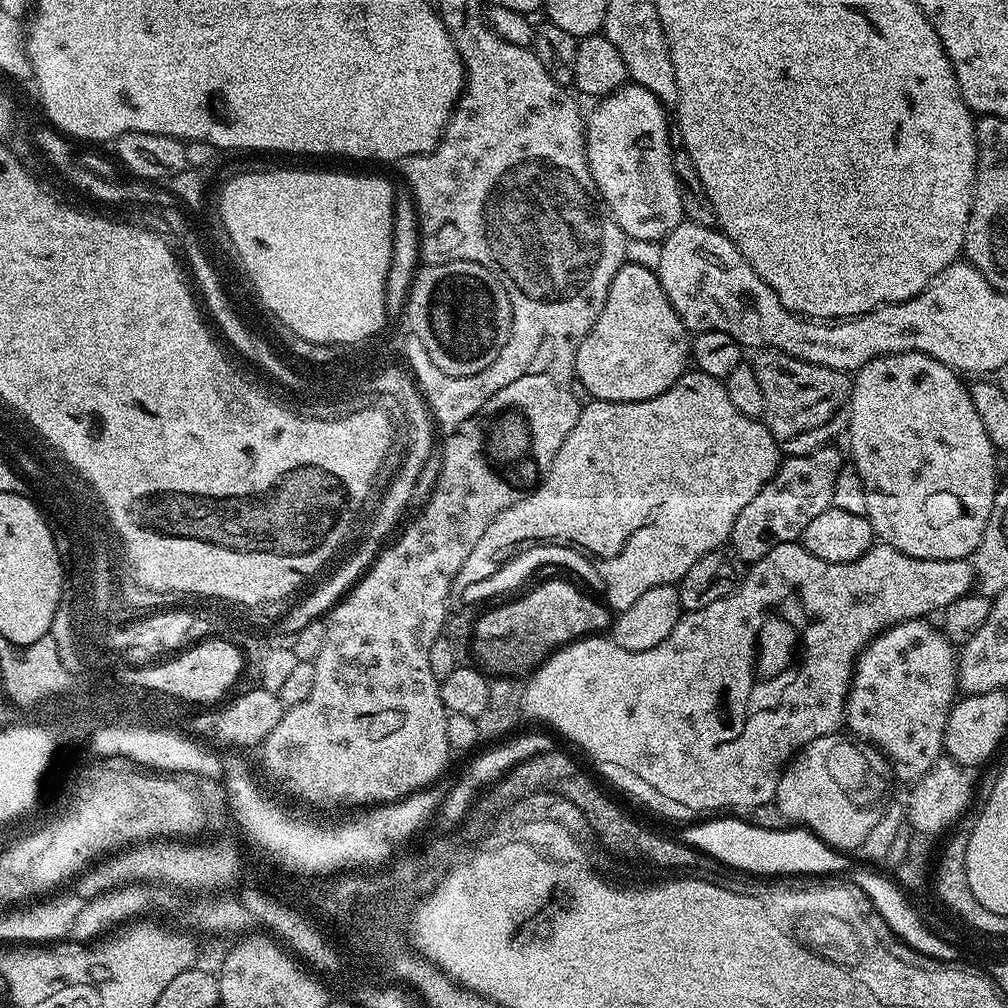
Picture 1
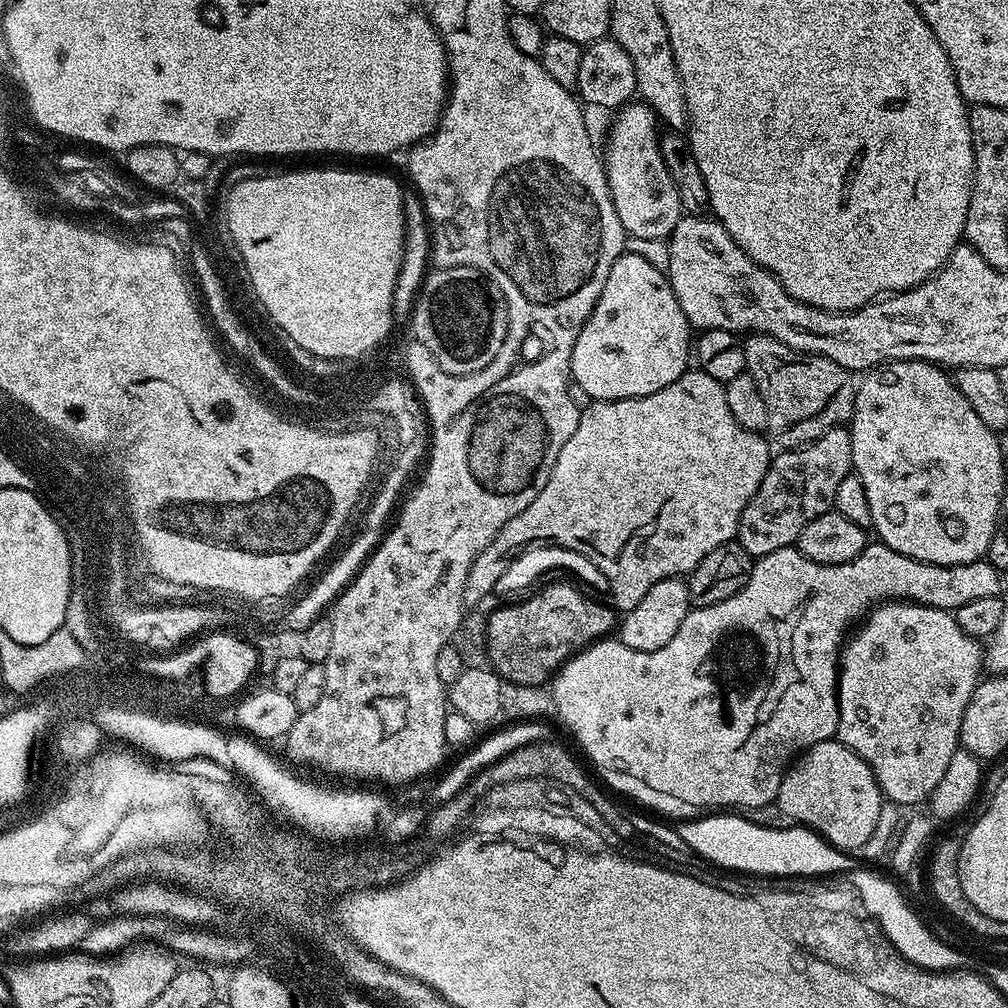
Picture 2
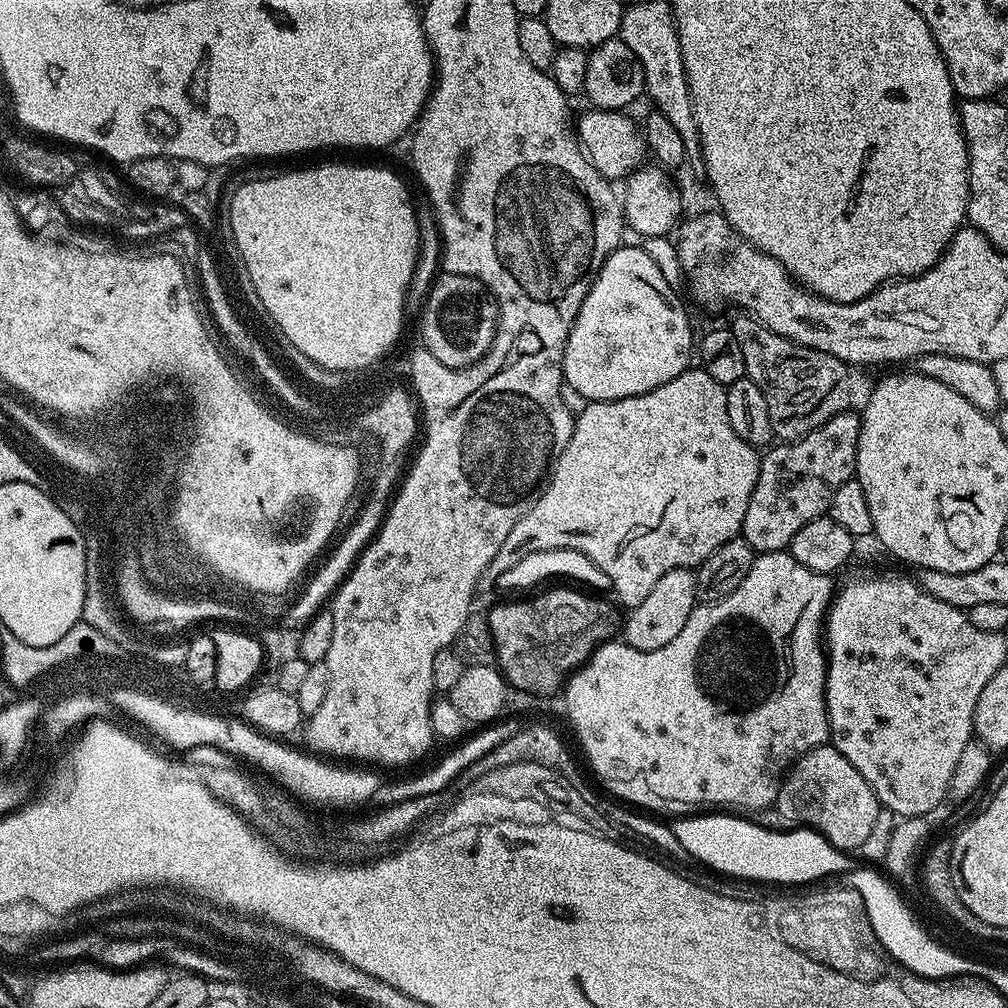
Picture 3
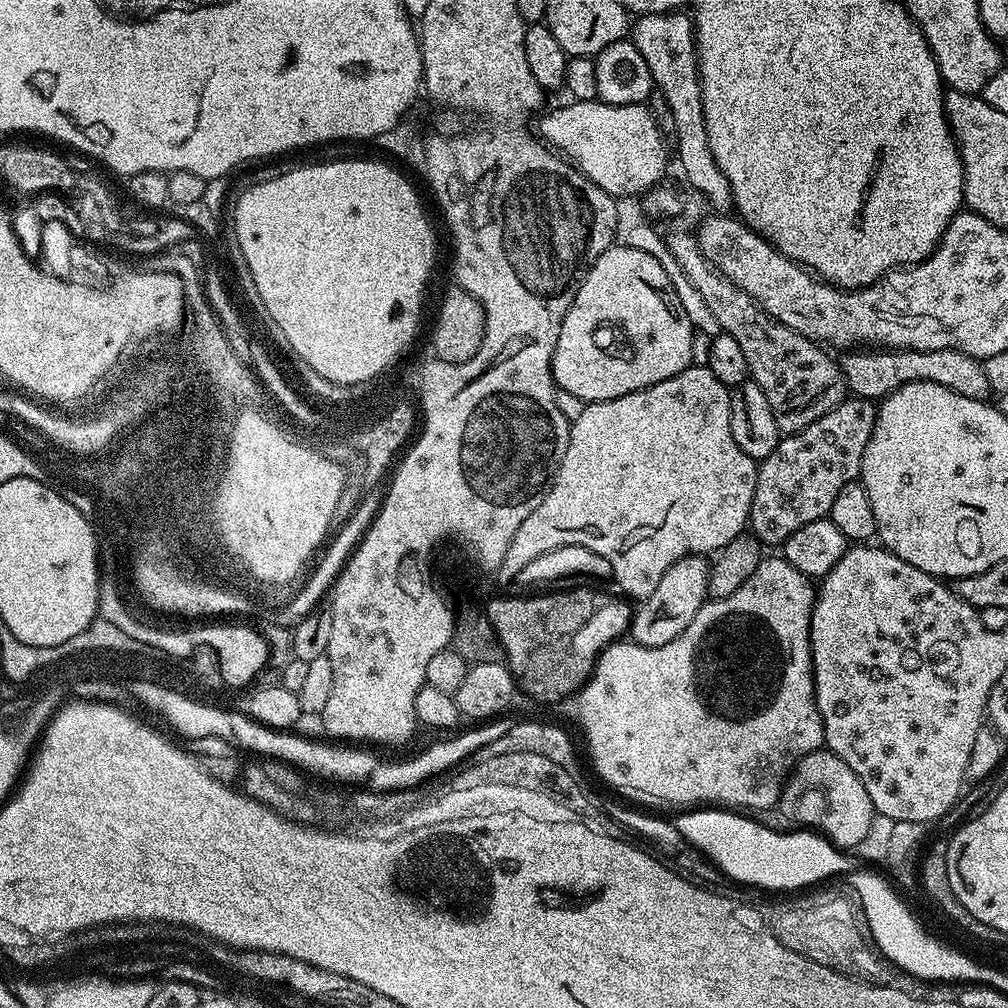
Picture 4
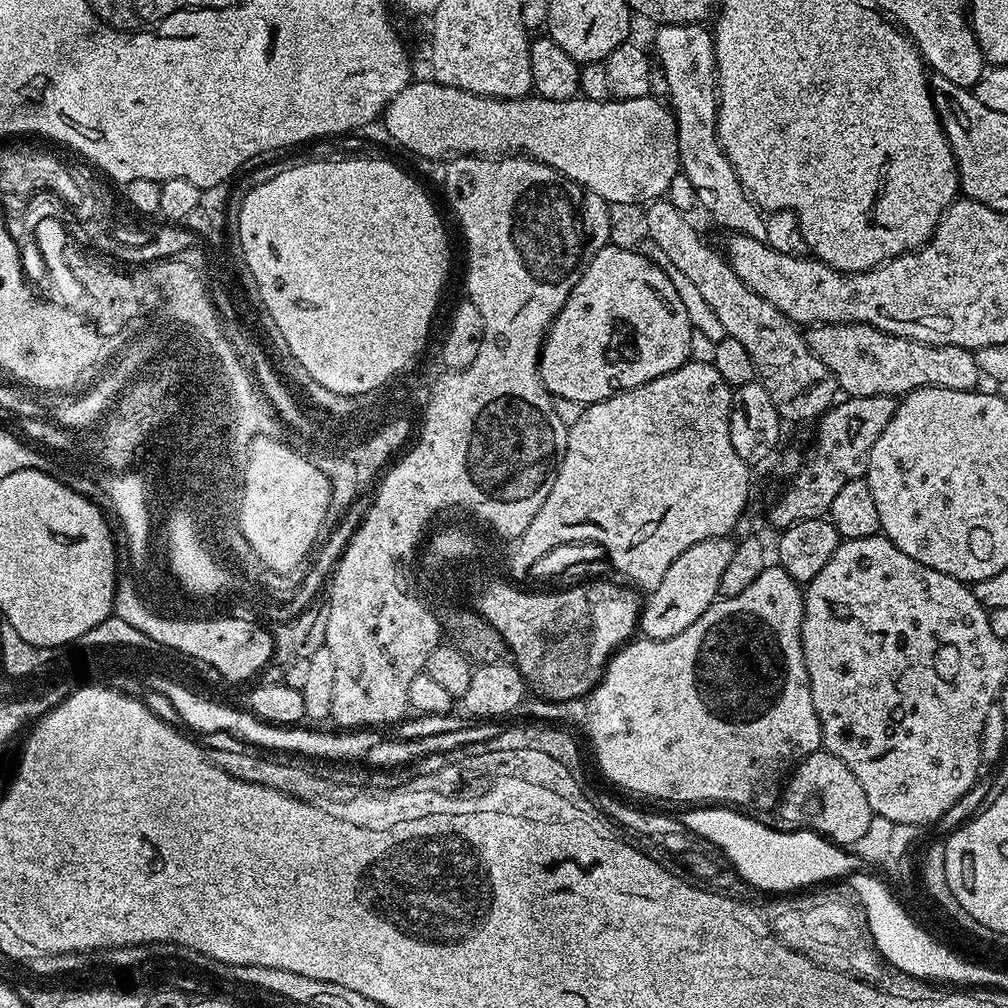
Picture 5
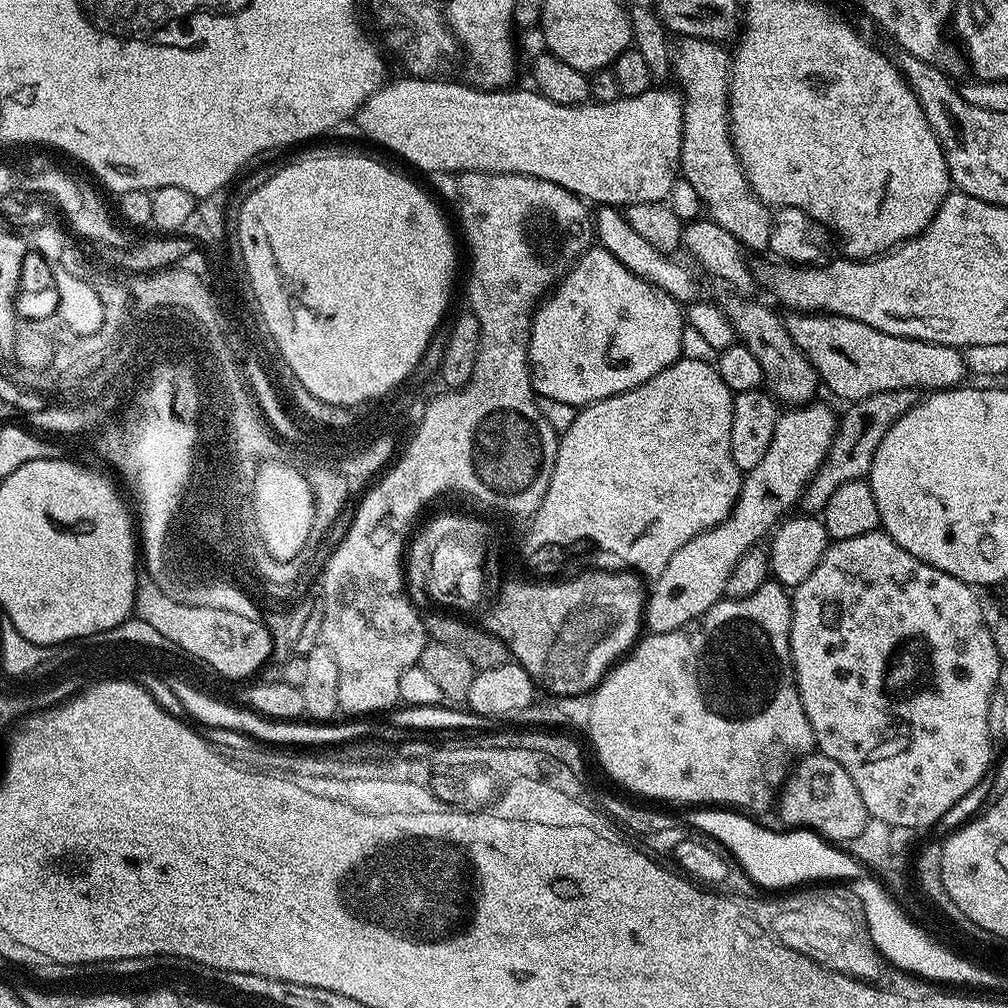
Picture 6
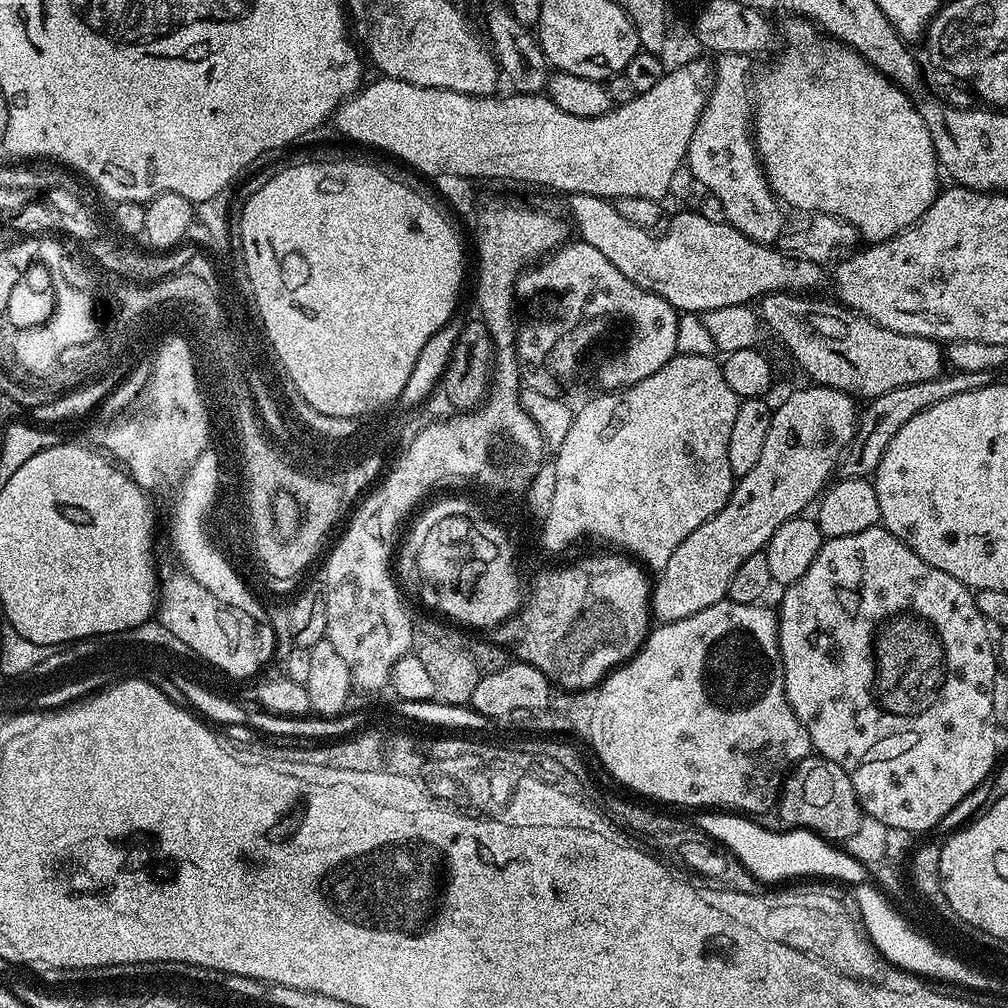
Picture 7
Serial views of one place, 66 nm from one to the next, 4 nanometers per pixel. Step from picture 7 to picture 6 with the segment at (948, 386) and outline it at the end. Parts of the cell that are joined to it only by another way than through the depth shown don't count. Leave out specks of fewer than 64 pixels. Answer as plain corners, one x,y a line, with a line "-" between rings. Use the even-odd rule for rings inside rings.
917,389
886,390
882,394
874,394
870,398
849,403
848,408
839,417
836,426
836,437
822,462
822,466
812,475
808,488
800,498
799,507
808,514
823,513
826,502
842,482
862,480
872,469
872,459
882,442
886,438
886,430
894,426
894,422
908,408
913,408
918,399

